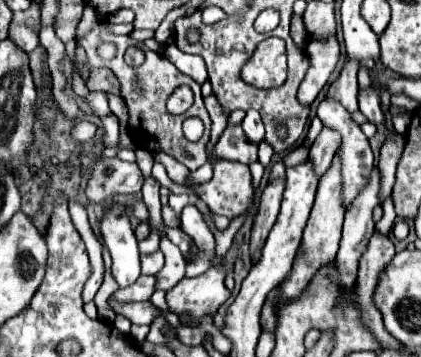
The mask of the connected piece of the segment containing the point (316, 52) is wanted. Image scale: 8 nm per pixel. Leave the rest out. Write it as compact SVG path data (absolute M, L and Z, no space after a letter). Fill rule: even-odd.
M330 37L328 41L310 41L306 45L306 55L310 59L310 69L306 77L300 83L298 99L308 107L320 93L320 89L326 85L330 73L334 71L338 63L338 41L336 37Z

